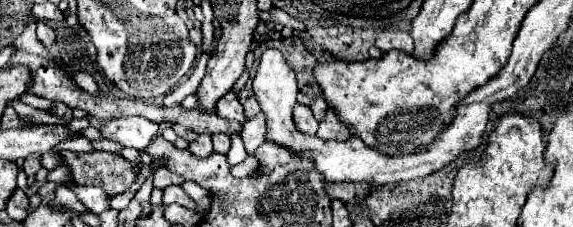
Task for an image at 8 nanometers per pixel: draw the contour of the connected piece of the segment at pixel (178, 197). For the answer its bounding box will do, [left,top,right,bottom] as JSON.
[162,185,196,209]

